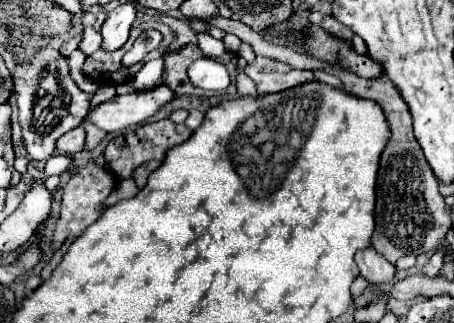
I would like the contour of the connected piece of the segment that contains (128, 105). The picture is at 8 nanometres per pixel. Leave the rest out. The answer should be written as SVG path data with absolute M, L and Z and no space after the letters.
M165 84L145 92L129 92L123 96L115 96L93 108L83 122L95 124L105 132L117 132L145 122L173 96L173 90Z

